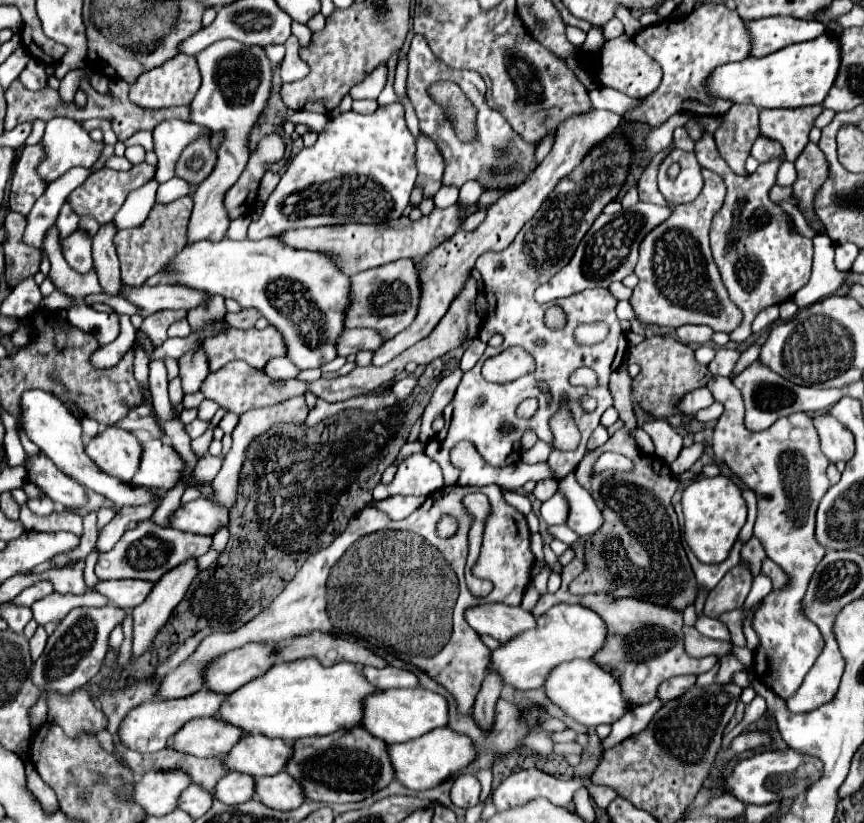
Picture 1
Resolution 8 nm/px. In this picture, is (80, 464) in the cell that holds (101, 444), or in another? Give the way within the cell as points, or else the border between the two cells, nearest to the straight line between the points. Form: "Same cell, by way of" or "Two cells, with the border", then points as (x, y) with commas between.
Two cells, with the border (84, 445), (85, 454), (103, 472), (118, 478), (121, 482), (125, 482), (125, 484), (131, 483)

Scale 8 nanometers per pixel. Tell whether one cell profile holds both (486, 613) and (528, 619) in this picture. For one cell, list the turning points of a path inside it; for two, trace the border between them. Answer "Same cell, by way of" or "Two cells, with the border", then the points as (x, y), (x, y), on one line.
Same cell, by way of (507, 622)

